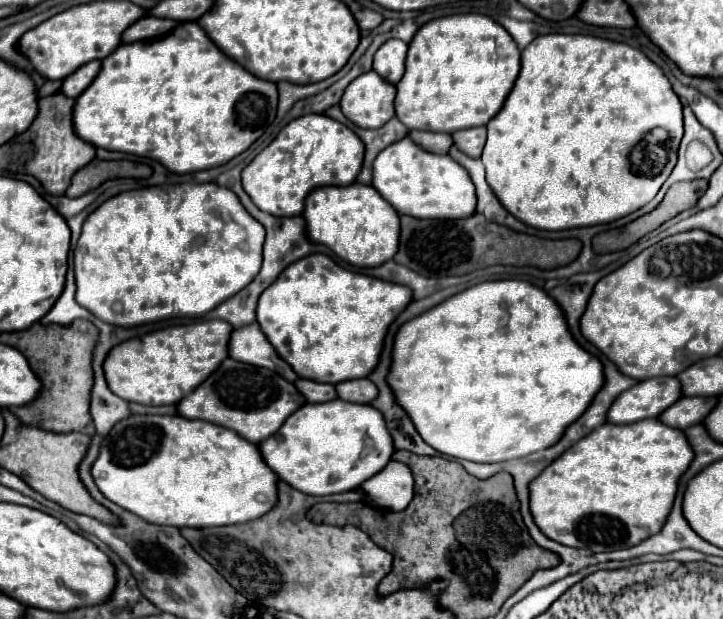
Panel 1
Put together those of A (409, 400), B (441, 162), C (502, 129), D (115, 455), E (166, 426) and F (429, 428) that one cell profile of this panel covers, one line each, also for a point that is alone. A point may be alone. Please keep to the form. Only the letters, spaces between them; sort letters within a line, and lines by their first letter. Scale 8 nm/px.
A F
B
C
D E

